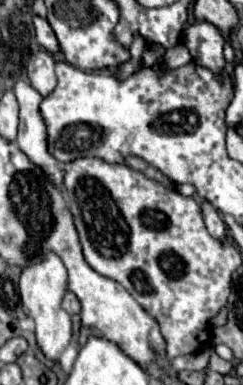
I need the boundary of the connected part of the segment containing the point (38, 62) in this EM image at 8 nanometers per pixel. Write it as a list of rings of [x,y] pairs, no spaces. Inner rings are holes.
[[[38,50],[36,54],[32,54],[30,62],[28,62],[28,78],[30,84],[42,94],[50,94],[56,86],[56,74],[54,74],[54,56],[46,50]]]

